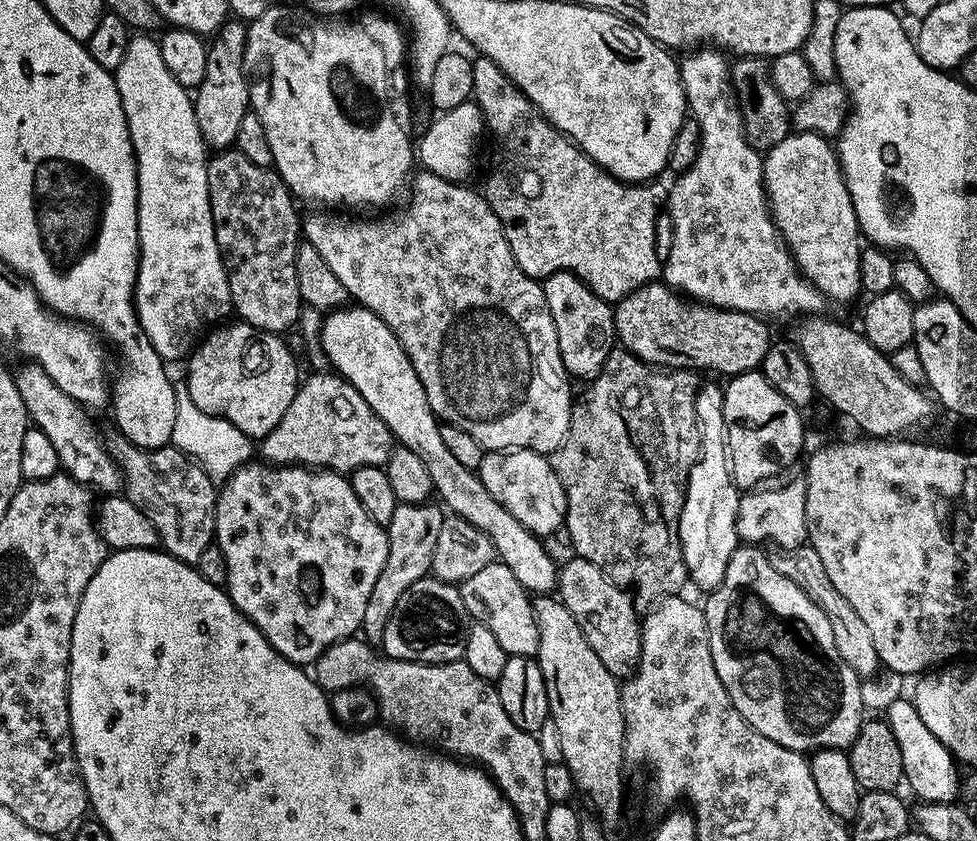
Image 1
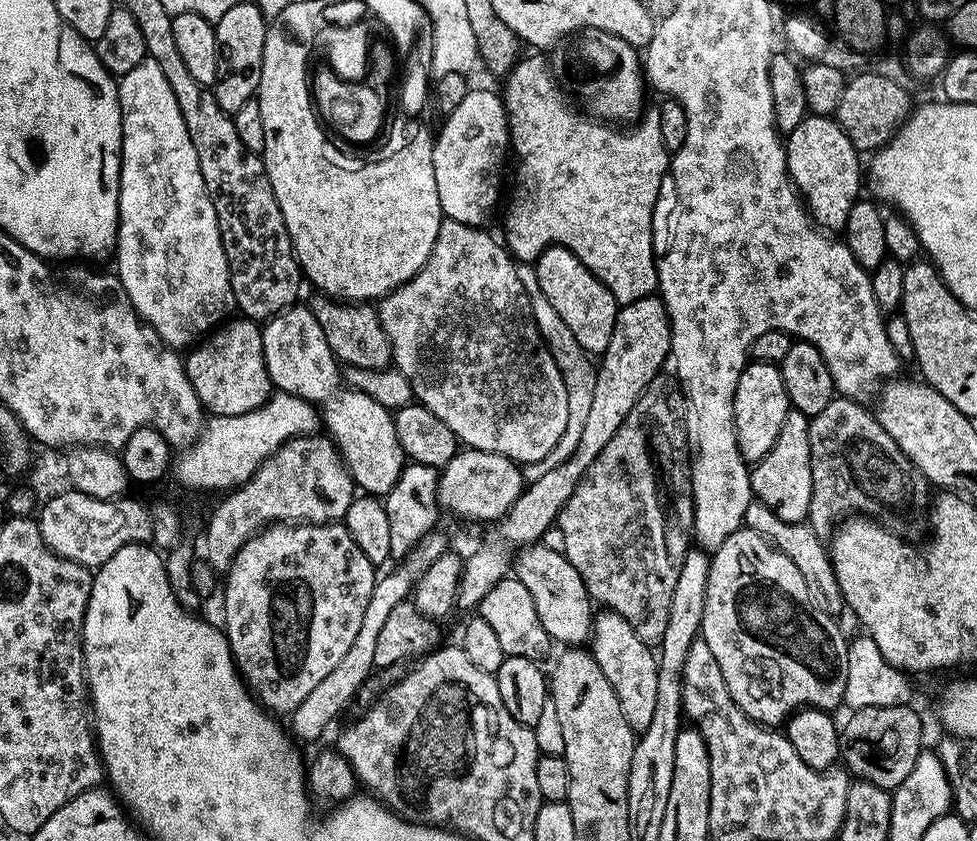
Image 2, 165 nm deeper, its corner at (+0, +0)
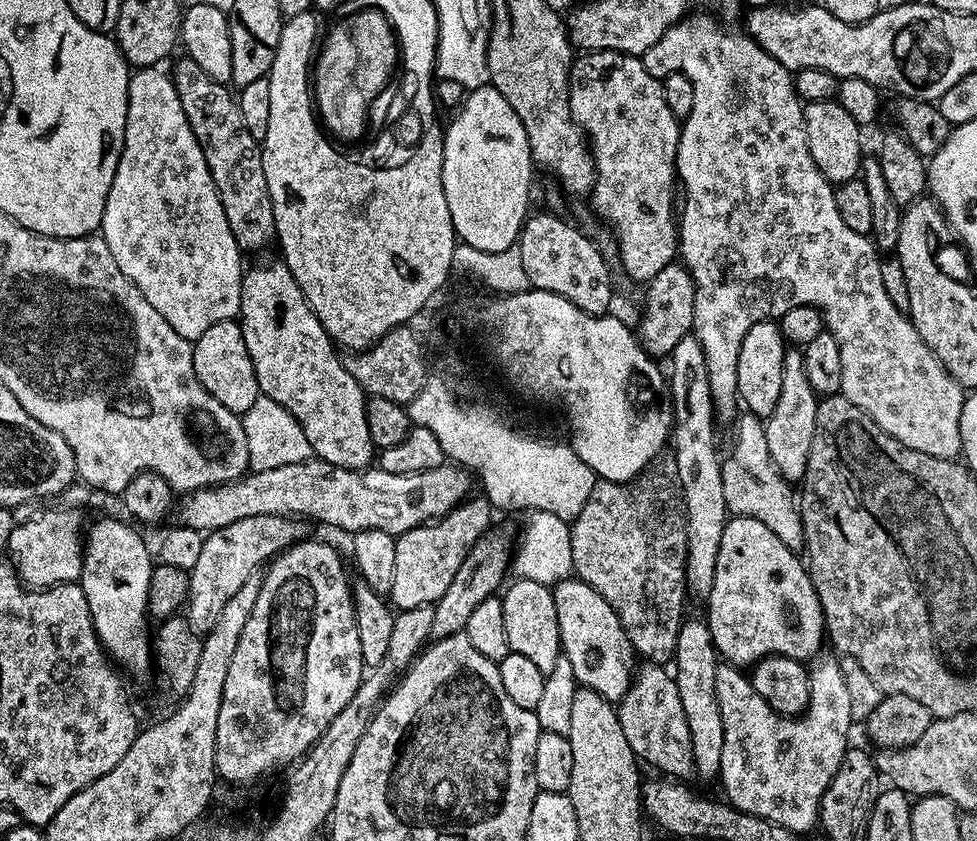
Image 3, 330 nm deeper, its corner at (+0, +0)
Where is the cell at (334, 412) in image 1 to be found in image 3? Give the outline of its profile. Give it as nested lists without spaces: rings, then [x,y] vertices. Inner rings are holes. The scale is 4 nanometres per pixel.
[[[251,516],[230,526],[207,533],[198,562],[188,572],[188,603],[186,615],[197,633],[211,630],[218,622],[218,614],[230,602],[230,597],[246,582],[246,578],[257,575],[260,563],[271,561],[273,557],[291,548],[293,544],[309,535],[309,521],[291,516]]]

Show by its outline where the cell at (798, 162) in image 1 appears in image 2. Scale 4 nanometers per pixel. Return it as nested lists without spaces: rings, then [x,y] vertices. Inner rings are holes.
[[[832,116],[804,117],[804,121],[787,133],[788,176],[796,185],[813,221],[824,230],[843,229],[850,210],[861,199],[861,153],[850,142]],[[836,228],[836,229],[832,229]]]

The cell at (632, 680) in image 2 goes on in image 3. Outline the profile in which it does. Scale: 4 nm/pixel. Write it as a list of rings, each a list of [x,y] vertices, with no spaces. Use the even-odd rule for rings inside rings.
[[[644,662],[635,669],[632,684],[628,687],[628,692],[620,701],[618,701],[618,711],[620,714],[620,721],[622,722],[622,734],[626,734],[626,742],[630,742],[630,750],[636,755],[637,761],[649,764],[652,768],[657,768],[657,773],[663,774],[668,778],[688,778],[684,776],[692,776],[696,771],[696,763],[694,762],[694,750],[690,742],[690,726],[686,726],[686,710],[682,710],[682,698],[678,698],[678,686],[676,685],[675,675],[667,667],[651,662]]]

